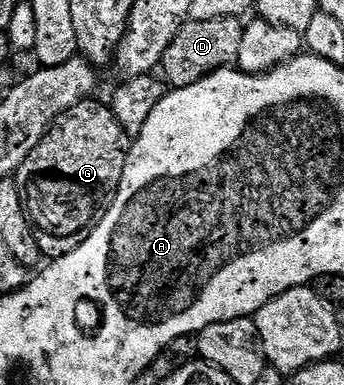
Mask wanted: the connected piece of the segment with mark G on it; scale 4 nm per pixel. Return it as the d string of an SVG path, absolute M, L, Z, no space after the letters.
M87 99L76 103L71 109L64 111L64 115L57 117L44 139L40 139L28 159L24 159L16 174L18 190L32 223L36 243L40 243L40 251L50 259L76 251L76 247L80 247L80 243L84 243L88 235L92 235L92 231L100 227L100 219L108 215L108 207L112 207L124 179L124 167L128 163L132 139L117 121L111 106L106 103L101 105L94 100Z

